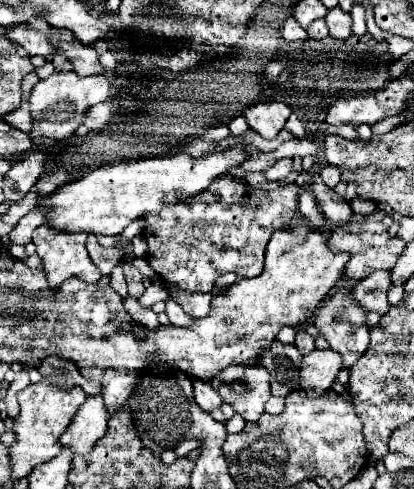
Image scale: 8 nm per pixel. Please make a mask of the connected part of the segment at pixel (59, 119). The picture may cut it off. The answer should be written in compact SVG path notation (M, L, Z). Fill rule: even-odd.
M56 72L46 80L40 80L28 98L30 112L33 123L28 136L30 138L38 138L38 136L46 136L52 140L64 140L68 136L74 134L74 130L82 124L82 118L86 116L86 112L98 104L108 100L108 92L110 92L110 84L106 76L88 76L82 78L76 72Z

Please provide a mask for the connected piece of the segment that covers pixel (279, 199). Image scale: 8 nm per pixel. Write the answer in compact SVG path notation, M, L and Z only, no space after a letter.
M218 176L218 180L214 180L214 184L206 188L206 192L198 192L198 196L182 200L182 204L170 208L168 216L156 218L154 213L154 216L150 216L152 218L148 218L143 233L148 242L146 260L156 274L164 276L170 284L186 292L210 292L214 280L229 272L238 274L241 278L254 278L264 268L264 248L272 232L276 228L290 228L290 222L298 210L298 196L298 184L286 184L278 190L258 190L234 180L232 176Z

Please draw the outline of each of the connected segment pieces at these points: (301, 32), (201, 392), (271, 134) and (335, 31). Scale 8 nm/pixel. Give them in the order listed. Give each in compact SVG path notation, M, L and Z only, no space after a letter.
M292 16L284 22L284 26L282 26L280 32L282 32L282 38L288 40L288 42L302 42L302 40L308 38L306 36L306 30Z
M194 380L194 400L198 400L198 406L202 410L214 410L222 406L222 398L220 394L204 380Z
M260 102L260 104L248 106L244 110L244 116L252 130L256 130L262 138L272 140L284 128L290 112L292 112L290 106L282 102Z
M334 8L328 12L328 16L324 18L326 26L328 26L328 34L332 38L348 38L350 36L350 14L342 12L340 8Z

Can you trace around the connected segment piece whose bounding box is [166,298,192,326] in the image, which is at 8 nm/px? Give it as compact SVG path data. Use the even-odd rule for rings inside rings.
M172 298L166 300L166 314L168 314L170 322L176 324L176 326L186 326L186 324L190 324L190 320L192 320L188 314L184 314L184 310L182 310Z

